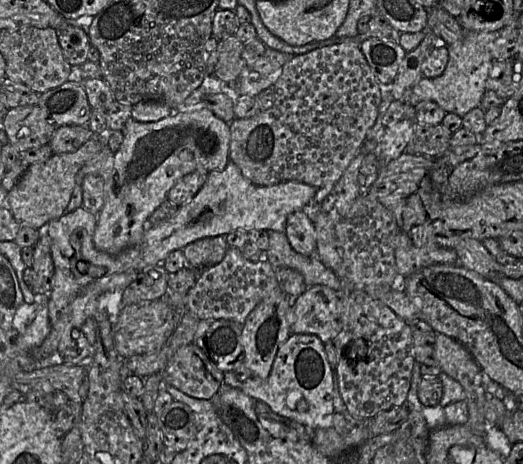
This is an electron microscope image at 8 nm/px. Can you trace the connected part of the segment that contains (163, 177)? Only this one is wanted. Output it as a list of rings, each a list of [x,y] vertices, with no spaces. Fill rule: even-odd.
[[[202,108],[200,110],[195,110],[191,112],[178,112],[176,110],[173,113],[160,119],[156,122],[138,122],[132,118],[129,118],[122,130],[124,135],[124,140],[120,148],[114,153],[114,162],[112,168],[106,175],[100,175],[104,179],[105,187],[105,202],[104,205],[97,216],[97,225],[93,236],[93,243],[95,247],[103,252],[111,255],[118,255],[129,247],[137,245],[143,238],[145,231],[148,229],[150,224],[149,217],[166,199],[168,199],[169,190],[175,185],[175,183],[184,175],[189,174],[198,169],[204,169],[208,172],[212,170],[223,170],[229,159],[229,146],[230,146],[230,126],[229,123],[218,118],[210,109]]]

